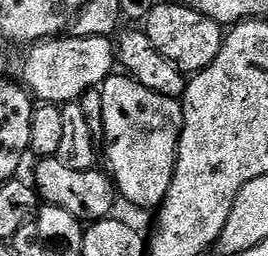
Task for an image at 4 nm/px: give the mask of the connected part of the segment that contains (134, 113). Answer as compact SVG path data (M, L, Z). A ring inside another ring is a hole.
M112 75L99 86L103 99L103 157L109 160L108 172L113 178L113 184L120 200L130 201L137 209L156 210L167 195L167 187L171 187L171 179L175 175L177 148L183 127L183 111L181 101L175 97L159 95L143 83L128 75Z

